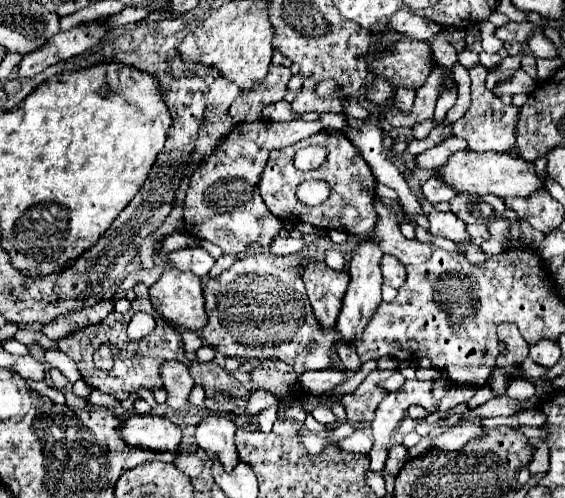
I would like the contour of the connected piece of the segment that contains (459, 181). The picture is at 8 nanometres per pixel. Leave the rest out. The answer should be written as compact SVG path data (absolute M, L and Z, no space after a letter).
M462 150L462 152L452 154L446 160L446 164L442 164L436 172L444 184L454 188L456 192L468 192L468 194L494 194L500 198L528 196L536 188L544 186L536 174L532 162L526 162L524 158L512 158L508 152Z

